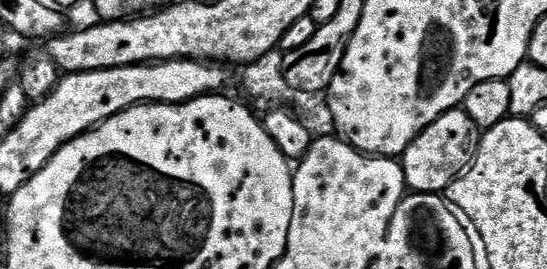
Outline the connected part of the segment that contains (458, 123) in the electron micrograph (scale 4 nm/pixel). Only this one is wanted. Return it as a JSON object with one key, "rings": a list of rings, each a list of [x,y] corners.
{"rings":[[[465,108],[444,112],[444,116],[432,120],[432,124],[428,124],[428,128],[424,128],[424,132],[420,132],[400,155],[407,187],[416,194],[442,194],[469,170],[478,153],[479,141],[480,131]]]}

